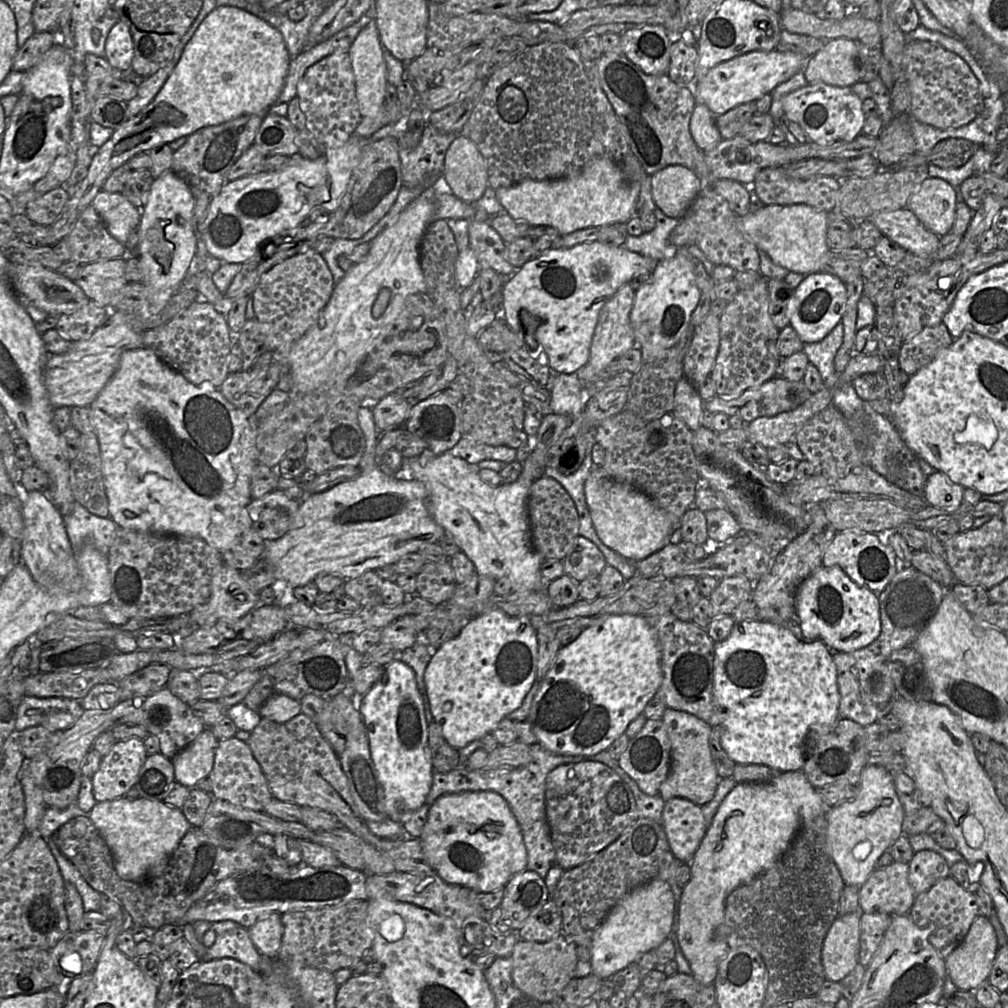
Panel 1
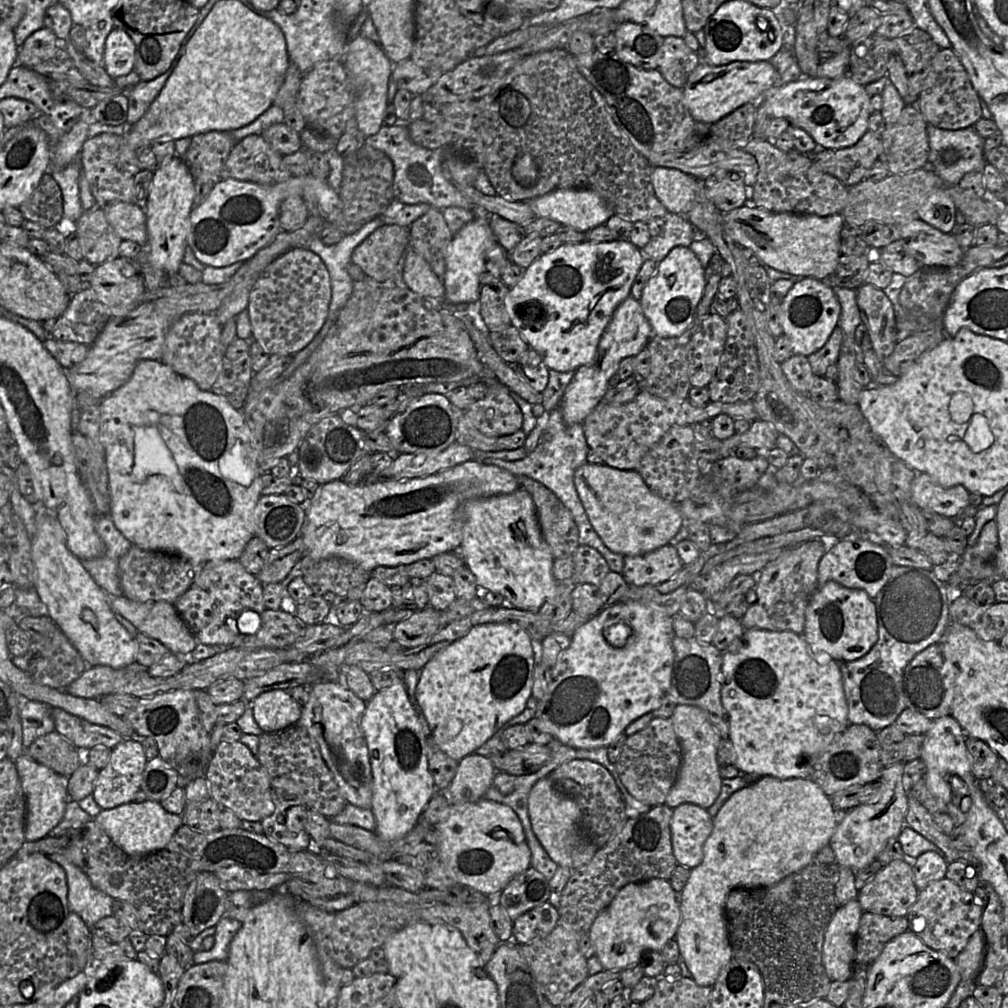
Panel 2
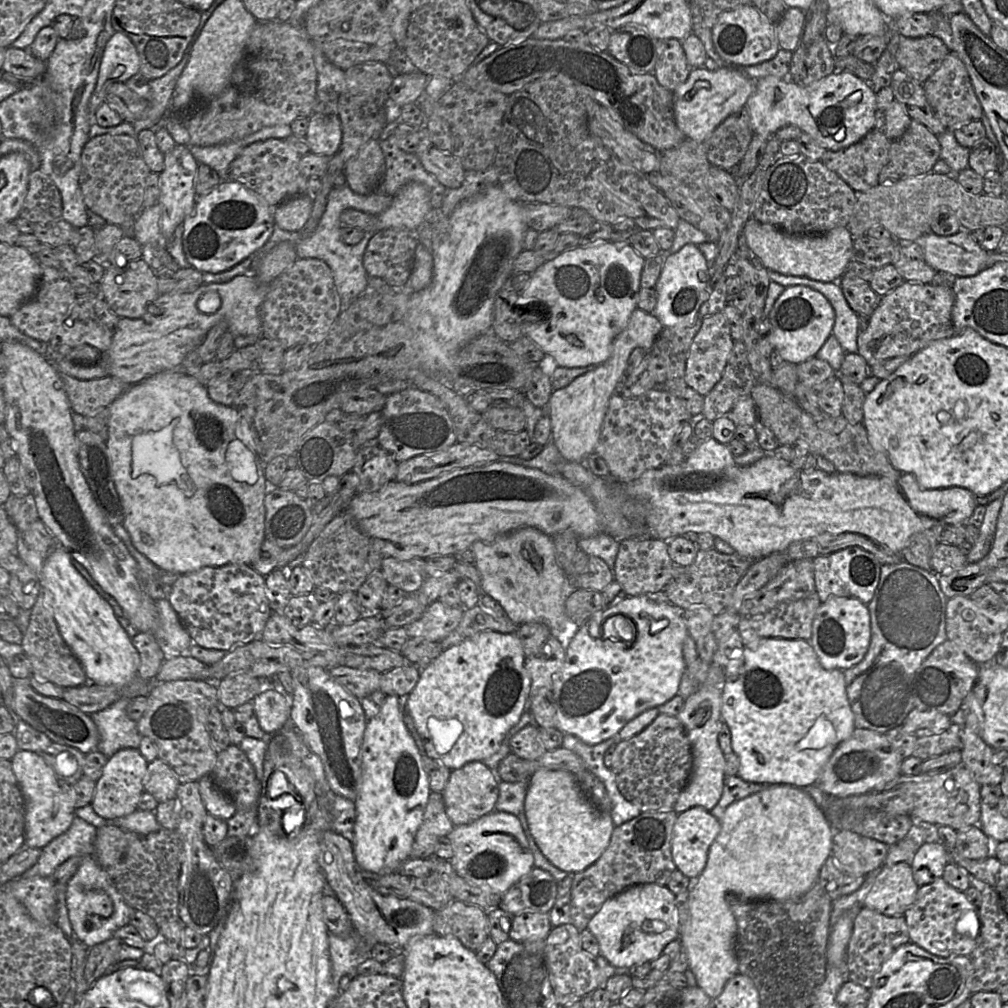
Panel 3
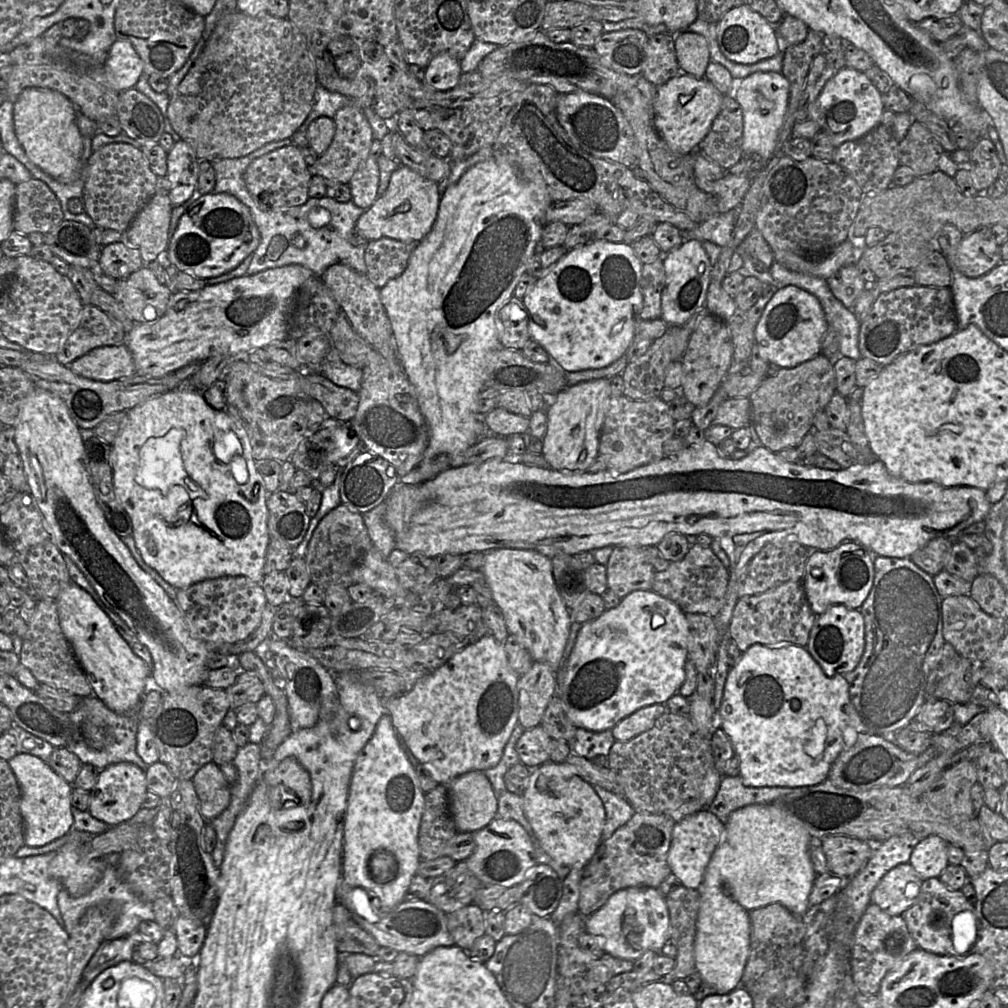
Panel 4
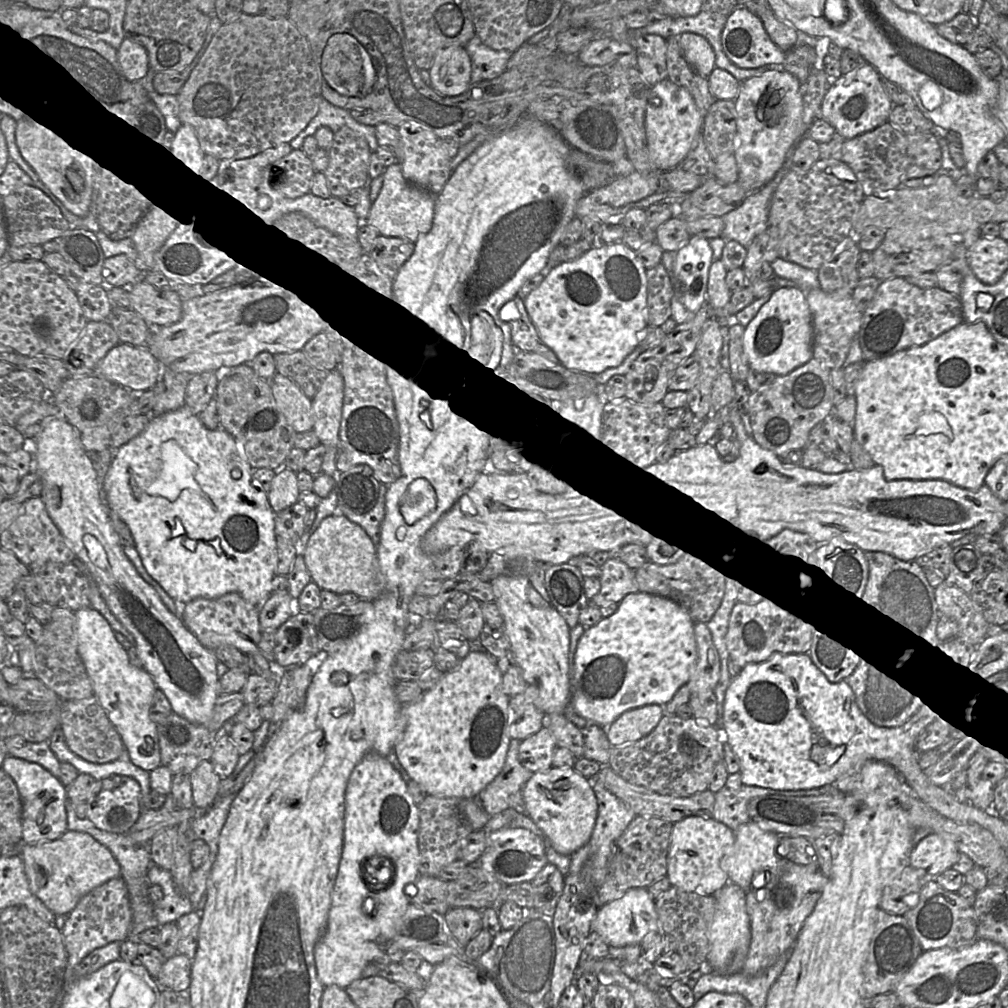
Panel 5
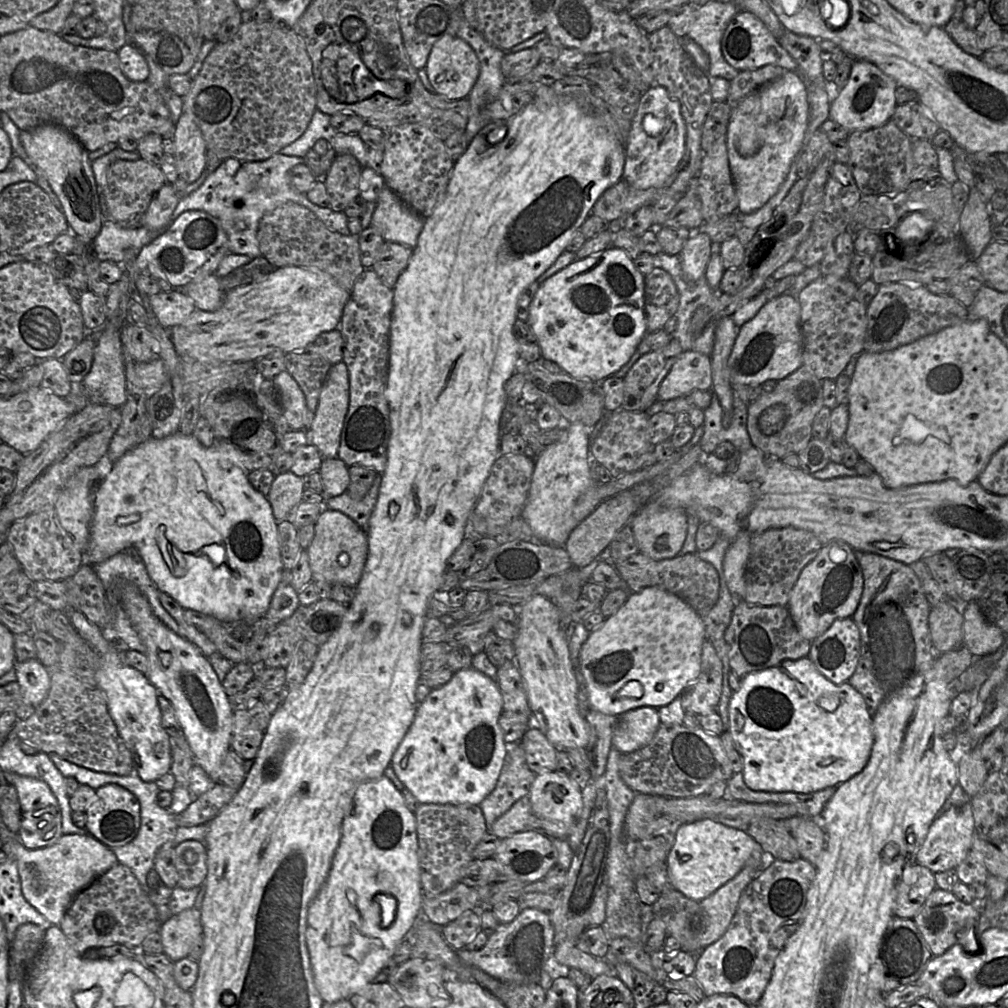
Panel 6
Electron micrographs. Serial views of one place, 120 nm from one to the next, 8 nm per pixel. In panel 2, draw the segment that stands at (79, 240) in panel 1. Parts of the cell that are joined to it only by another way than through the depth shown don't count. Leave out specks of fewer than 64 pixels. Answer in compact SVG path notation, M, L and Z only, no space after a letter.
M102 208L85 210L76 222L76 232L84 259L100 265L119 256L122 242Z

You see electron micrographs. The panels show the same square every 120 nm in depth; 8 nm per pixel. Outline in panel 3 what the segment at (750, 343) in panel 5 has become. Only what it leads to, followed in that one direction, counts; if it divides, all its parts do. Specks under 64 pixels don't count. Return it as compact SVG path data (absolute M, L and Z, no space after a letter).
M805 286L785 287L768 314L771 323L770 343L783 361L800 364L812 358L832 334L835 312L820 292Z

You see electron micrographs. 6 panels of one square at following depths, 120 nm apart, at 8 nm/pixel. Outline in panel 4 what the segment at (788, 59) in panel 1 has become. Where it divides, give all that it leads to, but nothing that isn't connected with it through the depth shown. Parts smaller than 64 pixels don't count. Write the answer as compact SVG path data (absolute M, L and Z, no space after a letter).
M680 73L657 87L652 104L653 124L659 136L669 148L678 154L689 154L697 150L720 112L724 95L705 77L695 78Z

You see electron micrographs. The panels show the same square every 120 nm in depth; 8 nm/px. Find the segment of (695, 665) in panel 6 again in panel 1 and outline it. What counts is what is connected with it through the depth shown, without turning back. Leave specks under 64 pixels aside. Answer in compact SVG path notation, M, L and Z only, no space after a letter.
M632 614L610 615L602 622L584 628L570 644L561 647L540 681L527 720L538 743L555 754L596 755L625 731L662 683L661 651L656 631L646 617Z

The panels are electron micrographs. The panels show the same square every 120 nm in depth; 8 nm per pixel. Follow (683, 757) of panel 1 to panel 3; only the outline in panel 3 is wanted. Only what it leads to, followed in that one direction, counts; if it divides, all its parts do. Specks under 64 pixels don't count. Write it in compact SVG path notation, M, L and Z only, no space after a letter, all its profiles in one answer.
M710 663L706 680L694 694L685 699L683 709L676 716L686 730L693 755L691 776L673 806L673 810L677 814L692 807L702 807L707 811L711 811L721 798L726 776L724 772L726 761L719 746L718 734L722 722L721 696L724 682L725 670L721 665Z

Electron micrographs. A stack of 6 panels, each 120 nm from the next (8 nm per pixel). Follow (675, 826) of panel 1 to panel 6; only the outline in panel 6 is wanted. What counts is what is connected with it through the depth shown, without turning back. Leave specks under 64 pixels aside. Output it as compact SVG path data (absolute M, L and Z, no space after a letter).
M710 819L681 825L667 856L672 887L686 897L700 901L734 878L751 858L759 844L747 833Z

